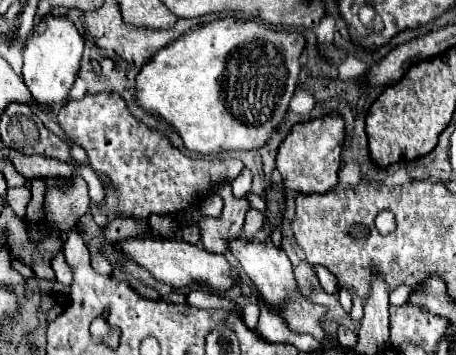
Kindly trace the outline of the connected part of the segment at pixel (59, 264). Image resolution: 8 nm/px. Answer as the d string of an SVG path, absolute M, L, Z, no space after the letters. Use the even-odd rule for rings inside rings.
M58 253L58 255L52 259L52 267L54 267L54 273L56 273L56 281L68 287L70 281L72 281L72 271L70 271L70 267L64 263L64 255L62 255L62 253Z

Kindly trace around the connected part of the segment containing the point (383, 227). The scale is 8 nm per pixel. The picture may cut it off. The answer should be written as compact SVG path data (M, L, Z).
M382 211L382 213L376 215L376 227L378 227L380 233L388 235L388 233L392 233L396 229L396 219L392 217L390 211Z

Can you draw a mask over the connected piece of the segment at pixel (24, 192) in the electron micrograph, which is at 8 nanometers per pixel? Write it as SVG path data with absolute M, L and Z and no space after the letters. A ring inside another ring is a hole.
M28 185L16 187L16 189L8 189L8 193L4 197L4 205L10 205L16 215L24 213L28 201L30 201L30 189L28 189Z

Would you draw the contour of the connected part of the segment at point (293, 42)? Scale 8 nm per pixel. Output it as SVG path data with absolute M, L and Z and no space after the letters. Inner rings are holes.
M236 17L216 19L196 31L184 33L146 61L136 77L134 97L144 111L176 129L184 147L198 155L208 157L224 151L254 151L266 145L288 111L290 97L296 91L302 49L304 37L300 33L274 31L264 23Z

